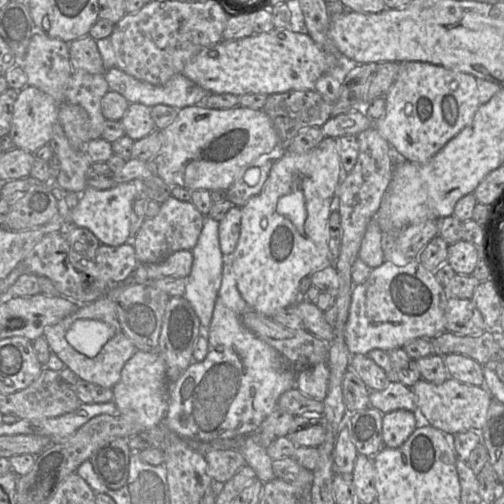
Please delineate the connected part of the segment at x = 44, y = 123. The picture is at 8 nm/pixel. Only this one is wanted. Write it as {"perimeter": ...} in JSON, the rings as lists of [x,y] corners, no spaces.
{"perimeter":[[[26,85],[19,90],[14,103],[10,136],[14,148],[20,148],[29,153],[34,153],[40,147],[48,144],[53,135],[53,128],[58,123],[60,104],[51,96],[34,86]]]}

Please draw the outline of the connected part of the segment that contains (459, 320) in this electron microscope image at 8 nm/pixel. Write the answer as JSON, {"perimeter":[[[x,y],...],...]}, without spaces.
{"perimeter":[[[447,299],[444,315],[446,330],[456,335],[477,335],[486,330],[484,318],[471,299]]]}

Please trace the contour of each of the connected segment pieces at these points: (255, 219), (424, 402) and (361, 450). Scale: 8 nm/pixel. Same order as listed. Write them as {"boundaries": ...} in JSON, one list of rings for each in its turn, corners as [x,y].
{"boundaries":[[[[325,137],[315,148],[295,154],[284,149],[284,155],[273,161],[269,176],[261,192],[251,197],[241,207],[240,236],[236,249],[231,255],[232,269],[237,288],[248,308],[260,315],[271,318],[278,310],[294,306],[298,302],[301,280],[334,265],[329,248],[327,228],[330,203],[339,185],[340,137]]],[[[450,377],[440,384],[420,379],[409,388],[416,397],[419,416],[428,425],[451,435],[468,430],[480,431],[492,400],[485,386],[462,383]]],[[[369,406],[349,417],[346,428],[358,454],[373,457],[383,446],[382,416],[381,412]]]]}

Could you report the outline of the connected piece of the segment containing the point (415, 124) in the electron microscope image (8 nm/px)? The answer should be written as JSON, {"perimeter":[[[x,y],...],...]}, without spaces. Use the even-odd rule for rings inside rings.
{"perimeter":[[[400,62],[398,73],[384,95],[386,111],[372,126],[407,161],[424,163],[439,152],[446,143],[468,126],[479,108],[477,79],[468,73],[425,62]]]}

